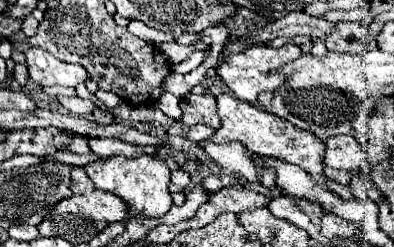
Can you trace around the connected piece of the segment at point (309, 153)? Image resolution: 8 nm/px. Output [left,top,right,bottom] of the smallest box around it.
[212,94,324,186]

